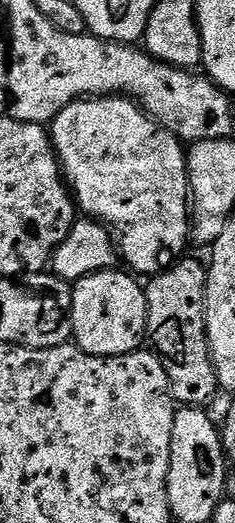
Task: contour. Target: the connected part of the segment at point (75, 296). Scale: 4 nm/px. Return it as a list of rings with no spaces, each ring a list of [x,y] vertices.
[[[119,271],[94,272],[74,281],[71,289],[71,335],[79,351],[90,356],[124,356],[144,343],[147,293],[134,275]]]

